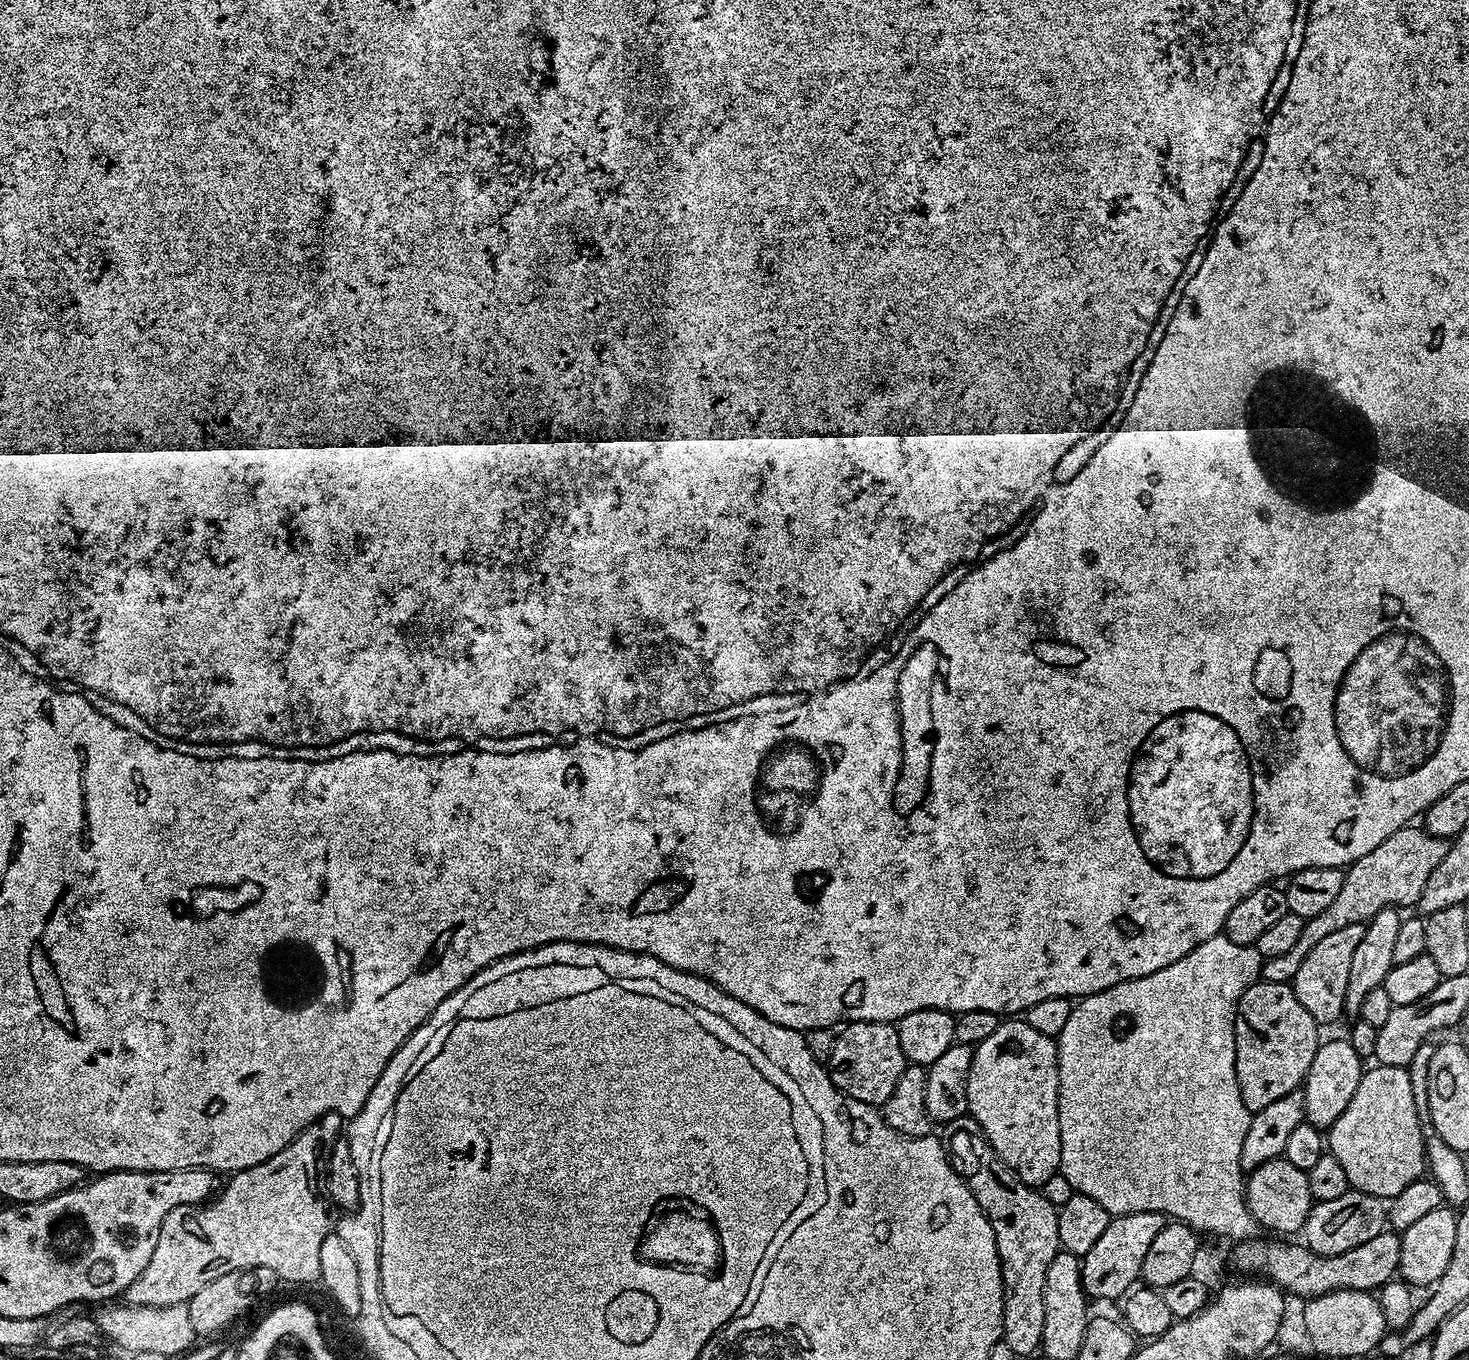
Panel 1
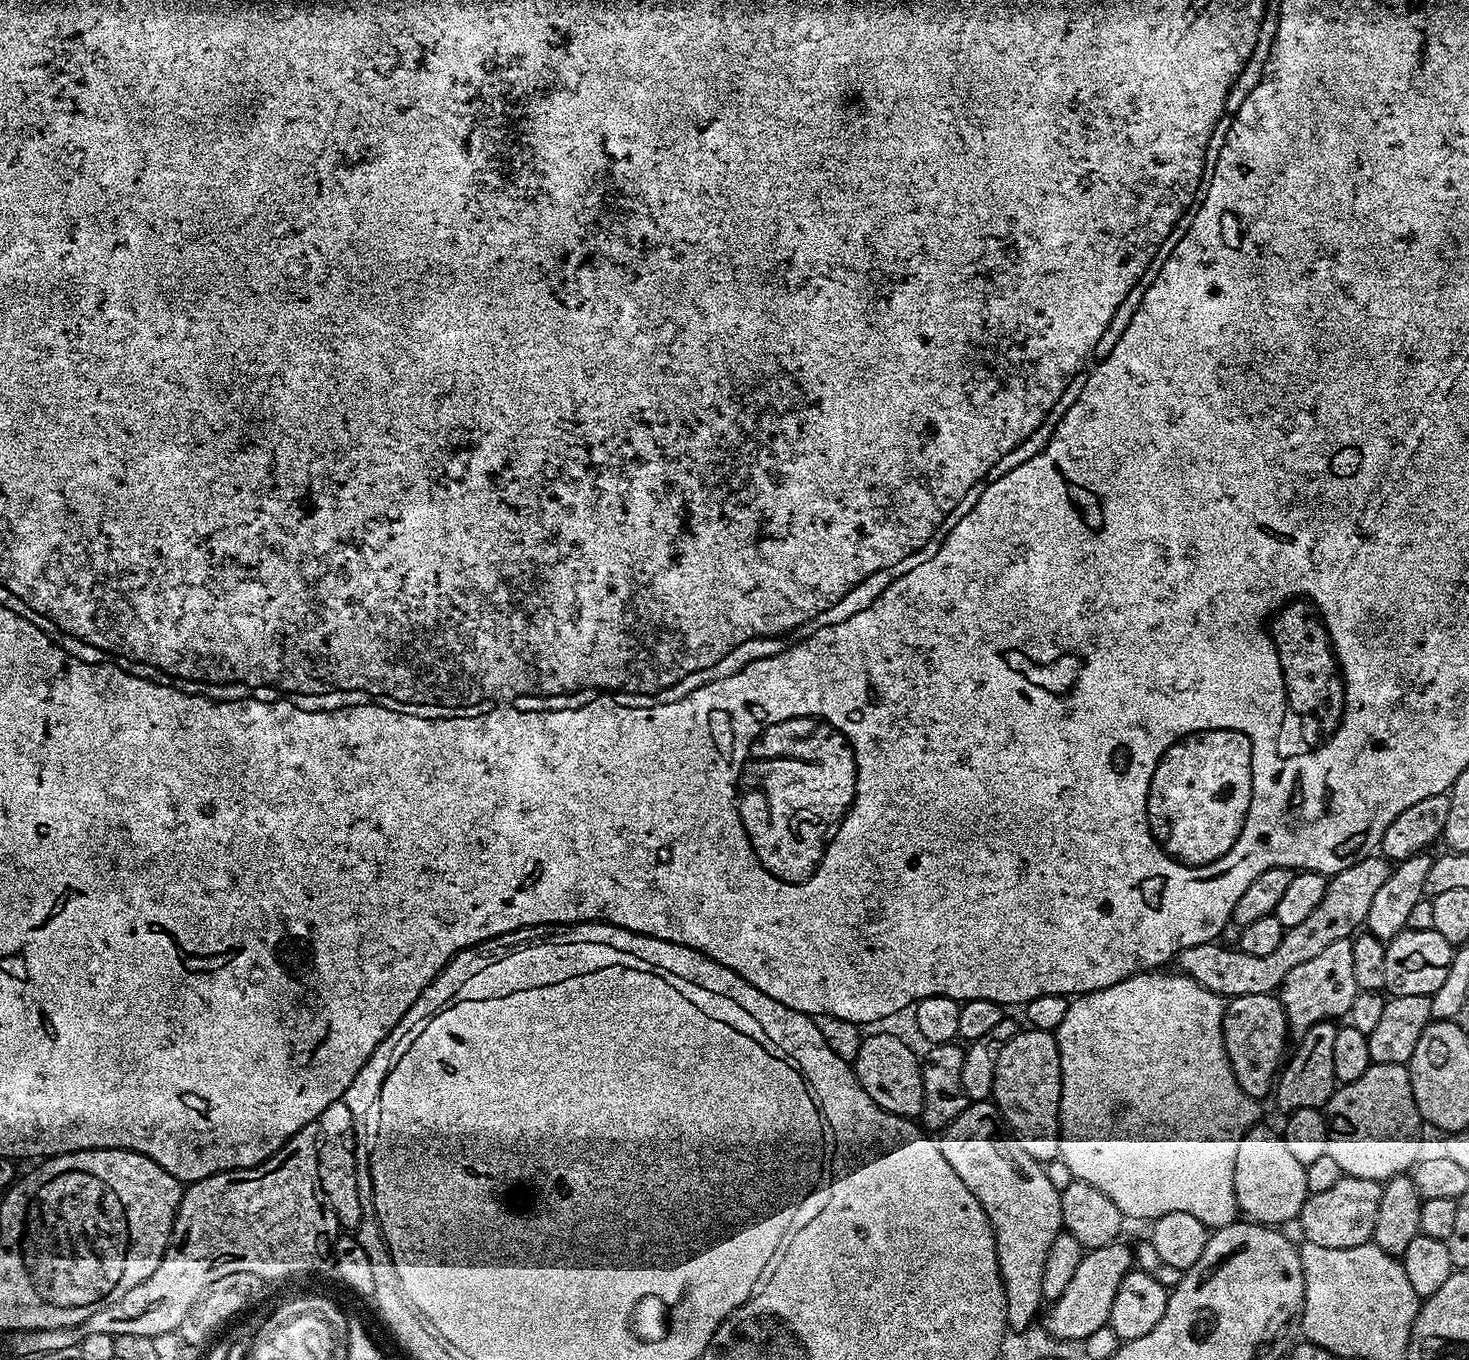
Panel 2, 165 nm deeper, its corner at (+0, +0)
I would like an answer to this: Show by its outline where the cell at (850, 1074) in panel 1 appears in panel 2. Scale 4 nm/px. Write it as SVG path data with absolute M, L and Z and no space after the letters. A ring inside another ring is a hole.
M871 1033L863 1037L854 1061L854 1071L862 1090L866 1090L866 1094L870 1094L870 1098L874 1098L874 1102L882 1110L893 1112L895 1116L916 1118L922 1110L922 1098L924 1097L921 1063L922 1061L915 1056L914 1050L899 1036L894 1033Z

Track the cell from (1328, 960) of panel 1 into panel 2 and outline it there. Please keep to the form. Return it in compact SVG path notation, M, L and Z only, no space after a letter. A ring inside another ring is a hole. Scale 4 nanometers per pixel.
M1335 940L1322 950L1322 954L1310 958L1310 962L1302 962L1302 966L1294 966L1290 974L1286 974L1283 984L1278 989L1280 1004L1288 1019L1288 1030L1293 1037L1304 1035L1310 1026L1325 1022L1336 1022L1347 1017L1350 1002L1354 1002L1358 989L1354 982L1354 956L1352 940Z

